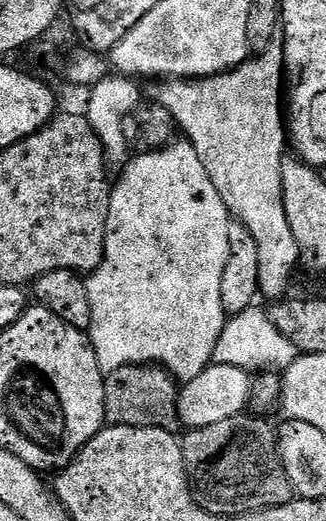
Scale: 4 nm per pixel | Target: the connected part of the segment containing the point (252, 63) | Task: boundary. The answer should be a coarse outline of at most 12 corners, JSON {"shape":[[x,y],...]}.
{"shape":[[282,39],[158,90],[233,221],[261,297],[299,265],[282,195]]}

